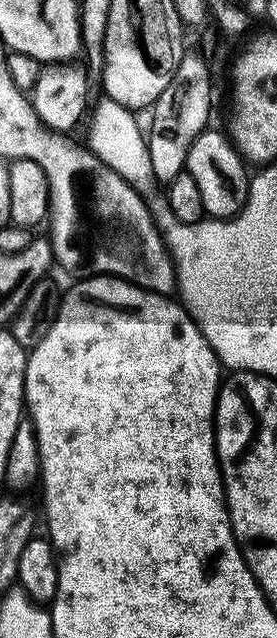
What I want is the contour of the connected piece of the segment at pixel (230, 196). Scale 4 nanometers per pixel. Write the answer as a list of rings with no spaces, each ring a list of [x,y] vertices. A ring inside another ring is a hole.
[[[204,129],[193,141],[185,166],[186,174],[197,181],[204,212],[213,219],[230,219],[245,205],[249,186],[249,171],[246,169],[248,170],[243,156],[236,151],[230,138],[224,132],[222,135],[211,129]]]

